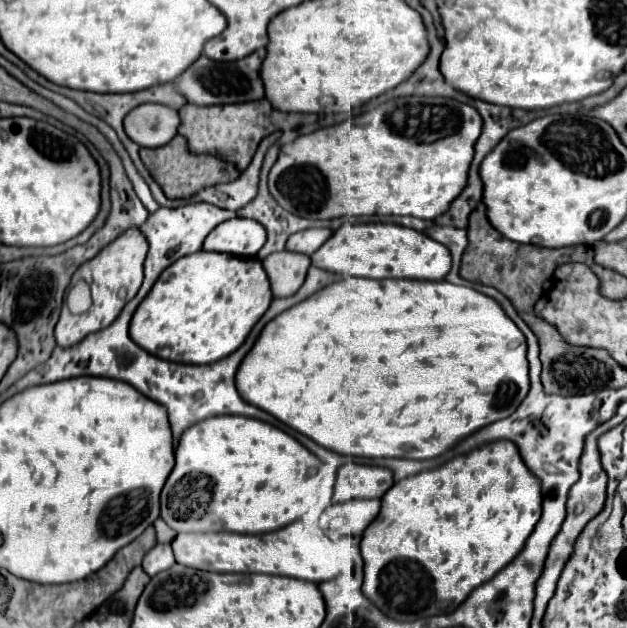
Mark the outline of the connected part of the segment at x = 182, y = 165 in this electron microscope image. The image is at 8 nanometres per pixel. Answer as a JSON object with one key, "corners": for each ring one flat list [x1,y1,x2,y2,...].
{"corners":[[176,135,164,147,140,149,140,159,150,169,152,177,160,183,162,191,170,199,190,199,190,197,194,197,194,193,202,191,202,187,206,189,210,185,228,183,228,181,234,181,238,177,238,171,232,165,228,165,226,161,222,161,220,157,216,157,216,155,194,155,194,153,190,153,188,147,186,147,186,139,182,135]]}

